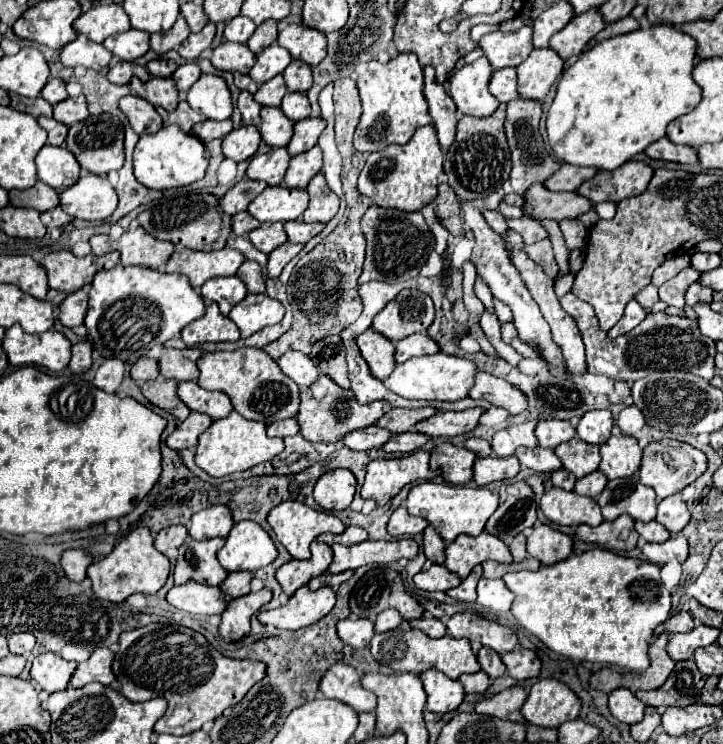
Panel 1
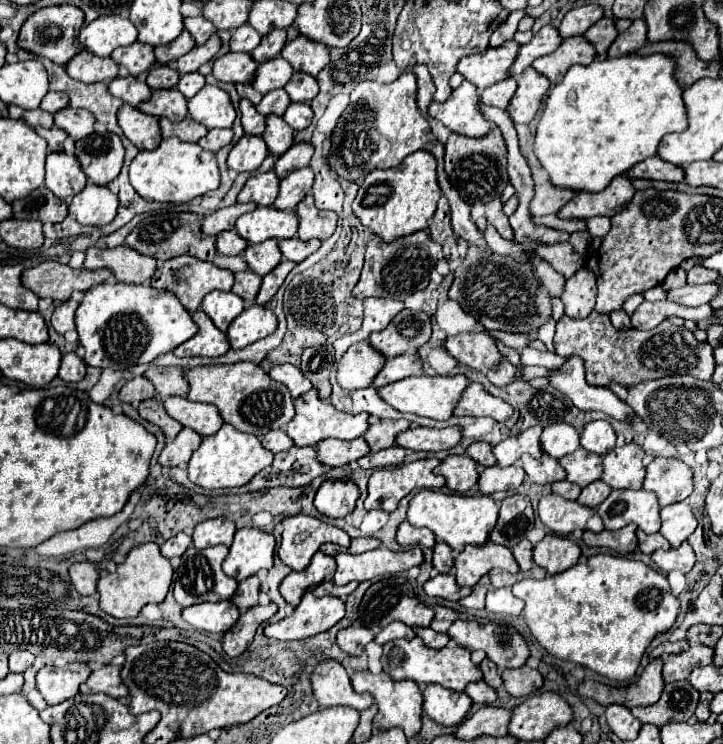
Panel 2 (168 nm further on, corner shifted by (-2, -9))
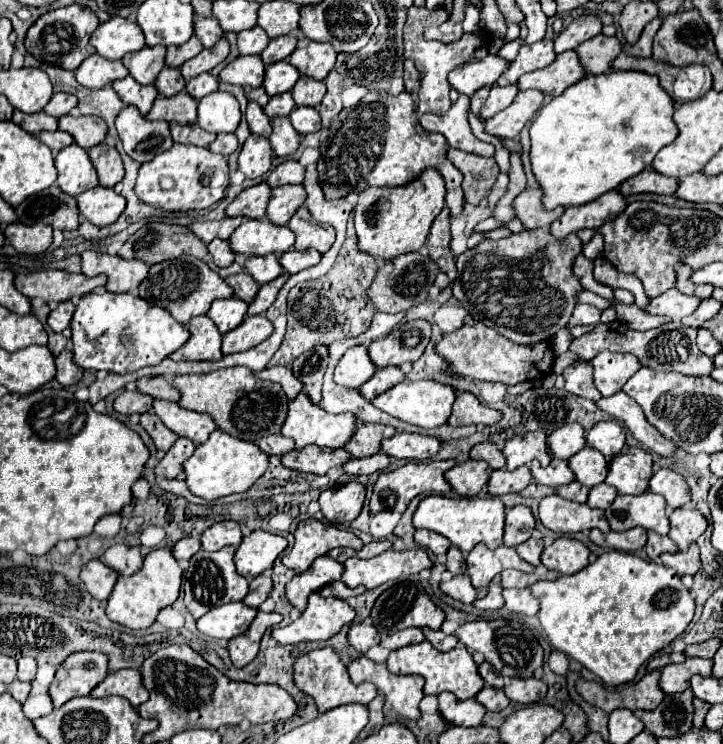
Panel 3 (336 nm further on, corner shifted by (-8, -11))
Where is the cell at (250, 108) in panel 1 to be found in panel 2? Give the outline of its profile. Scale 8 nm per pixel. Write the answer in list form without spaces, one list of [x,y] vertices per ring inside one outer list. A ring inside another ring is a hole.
[[[242,99],[240,101],[240,113],[242,113],[242,127],[244,127],[244,133],[248,135],[262,135],[264,133],[264,115],[260,115],[256,111],[256,107]]]

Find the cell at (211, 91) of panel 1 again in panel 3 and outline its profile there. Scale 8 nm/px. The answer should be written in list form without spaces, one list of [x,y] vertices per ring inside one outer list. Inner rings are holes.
[[[210,93],[198,101],[198,125],[210,133],[234,133],[240,123],[240,107],[230,93]]]

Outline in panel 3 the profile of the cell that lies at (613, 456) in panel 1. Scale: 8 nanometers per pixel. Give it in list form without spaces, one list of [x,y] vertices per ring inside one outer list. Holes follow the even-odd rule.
[[[624,447],[620,455],[610,461],[606,483],[616,487],[622,495],[640,495],[648,491],[652,477],[652,455],[640,447]]]

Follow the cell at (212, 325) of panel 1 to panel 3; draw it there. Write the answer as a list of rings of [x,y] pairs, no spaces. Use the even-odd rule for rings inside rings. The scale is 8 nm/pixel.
[[[200,315],[192,319],[186,329],[190,331],[190,339],[174,351],[170,357],[176,361],[218,361],[222,357],[220,345],[222,335],[216,331],[216,325],[206,317]]]

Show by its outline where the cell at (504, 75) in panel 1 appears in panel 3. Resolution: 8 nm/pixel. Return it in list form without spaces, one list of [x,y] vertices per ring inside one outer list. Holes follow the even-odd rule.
[[[492,85],[488,99],[486,99],[484,107],[480,109],[480,119],[482,119],[482,121],[484,121],[484,119],[490,119],[490,117],[494,117],[496,113],[500,113],[502,109],[506,109],[506,107],[514,101],[516,93],[518,93],[518,87],[516,87],[516,85],[508,85],[508,87]]]

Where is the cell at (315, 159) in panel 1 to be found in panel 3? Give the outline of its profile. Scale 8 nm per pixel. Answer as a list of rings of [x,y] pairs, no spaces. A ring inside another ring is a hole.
[[[284,185],[272,189],[272,199],[268,203],[266,217],[274,225],[286,225],[288,219],[296,213],[296,209],[304,203],[306,193],[302,185]]]

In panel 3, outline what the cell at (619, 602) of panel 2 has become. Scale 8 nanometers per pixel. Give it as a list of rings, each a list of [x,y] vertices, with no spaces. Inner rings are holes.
[[[620,551],[602,553],[594,563],[574,575],[562,575],[556,581],[538,581],[530,591],[540,601],[538,617],[550,643],[558,651],[582,663],[610,687],[632,681],[640,665],[682,635],[690,625],[696,607],[690,591],[682,585],[676,571]]]

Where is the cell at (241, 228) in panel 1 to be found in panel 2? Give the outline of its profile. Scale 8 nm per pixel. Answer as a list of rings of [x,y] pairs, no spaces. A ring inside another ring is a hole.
[[[226,231],[218,235],[218,243],[216,243],[218,251],[222,255],[238,255],[246,249],[246,241],[242,241],[242,237],[238,237],[238,231]]]

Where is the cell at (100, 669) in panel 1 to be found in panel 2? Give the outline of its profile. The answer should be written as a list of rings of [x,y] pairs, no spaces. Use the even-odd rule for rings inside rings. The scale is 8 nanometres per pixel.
[[[104,665],[80,685],[80,693],[106,693],[110,697],[122,697],[128,695],[128,689],[120,681],[120,667]]]

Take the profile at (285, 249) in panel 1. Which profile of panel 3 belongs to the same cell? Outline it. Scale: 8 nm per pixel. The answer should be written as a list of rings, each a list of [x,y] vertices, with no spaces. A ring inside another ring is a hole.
[[[288,273],[280,275],[278,279],[270,281],[268,285],[262,285],[260,291],[258,291],[258,295],[256,295],[256,299],[248,305],[248,315],[260,315],[260,313],[266,313],[266,309],[274,303],[274,299],[276,299],[280,287],[286,283],[286,279],[288,279]]]

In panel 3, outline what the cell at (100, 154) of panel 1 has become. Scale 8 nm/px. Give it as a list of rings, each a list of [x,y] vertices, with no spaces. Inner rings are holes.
[[[100,143],[88,151],[92,165],[98,171],[98,179],[102,187],[114,187],[124,179],[124,165],[116,151],[116,147],[110,147],[106,143]]]

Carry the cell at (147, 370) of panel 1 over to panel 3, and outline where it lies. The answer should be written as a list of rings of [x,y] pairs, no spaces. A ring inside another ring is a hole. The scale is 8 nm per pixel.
[[[122,391],[114,401],[114,409],[120,415],[134,415],[134,413],[142,415],[152,409],[152,397],[142,395],[140,391]]]

